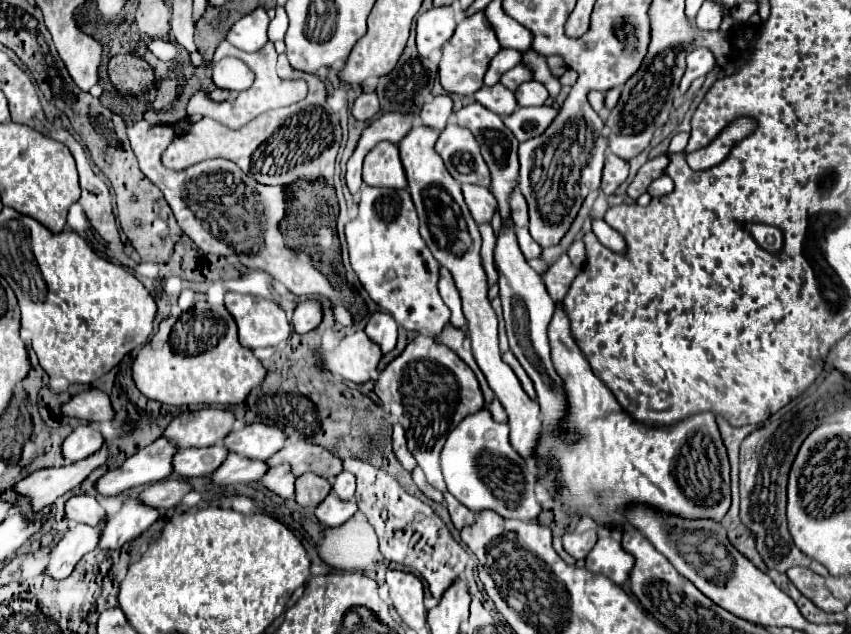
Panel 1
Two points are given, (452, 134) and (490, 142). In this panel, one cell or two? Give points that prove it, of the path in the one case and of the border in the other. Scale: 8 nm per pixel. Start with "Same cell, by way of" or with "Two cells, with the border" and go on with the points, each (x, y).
Two cells, with the border (451, 121), (473, 133), (477, 143), (480, 145), (485, 163), (489, 166), (492, 182)

